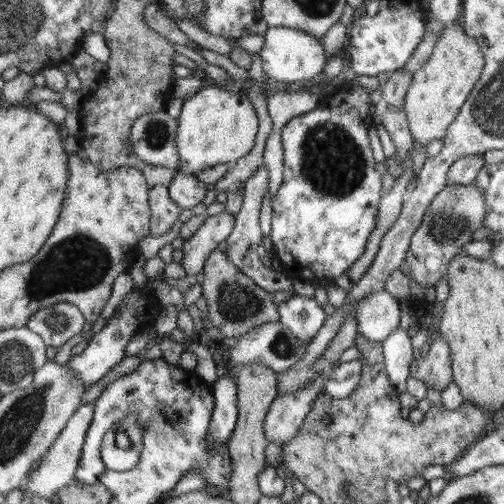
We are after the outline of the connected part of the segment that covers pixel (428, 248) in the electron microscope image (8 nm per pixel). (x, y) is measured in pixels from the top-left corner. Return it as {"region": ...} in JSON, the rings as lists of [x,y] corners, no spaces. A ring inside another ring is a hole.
{"region":[[[446,181],[443,189],[436,194],[432,204],[428,206],[420,226],[412,235],[408,254],[405,256],[413,278],[422,287],[436,286],[442,276],[446,274],[448,263],[459,254],[466,243],[473,240],[472,234],[484,226],[487,213],[482,190],[474,183],[462,186],[451,185]],[[427,256],[434,256],[440,262],[440,268],[436,273],[429,273],[426,270]]]}

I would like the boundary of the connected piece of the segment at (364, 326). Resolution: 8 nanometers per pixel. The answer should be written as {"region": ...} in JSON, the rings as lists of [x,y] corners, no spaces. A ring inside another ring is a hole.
{"region":[[[386,289],[369,294],[355,306],[355,317],[359,334],[382,342],[400,324],[399,302]]]}

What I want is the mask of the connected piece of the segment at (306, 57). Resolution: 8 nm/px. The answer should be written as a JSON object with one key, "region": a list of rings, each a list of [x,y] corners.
{"region":[[[268,27],[263,37],[264,47],[258,56],[262,60],[265,76],[287,85],[298,81],[307,81],[324,70],[328,59],[324,54],[321,39],[290,27]]]}

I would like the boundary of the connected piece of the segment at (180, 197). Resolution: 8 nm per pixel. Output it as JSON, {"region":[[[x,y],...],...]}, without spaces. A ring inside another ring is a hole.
{"region":[[[176,172],[169,186],[170,199],[181,209],[194,208],[203,202],[208,192],[206,185],[206,182],[198,180],[194,175]]]}

